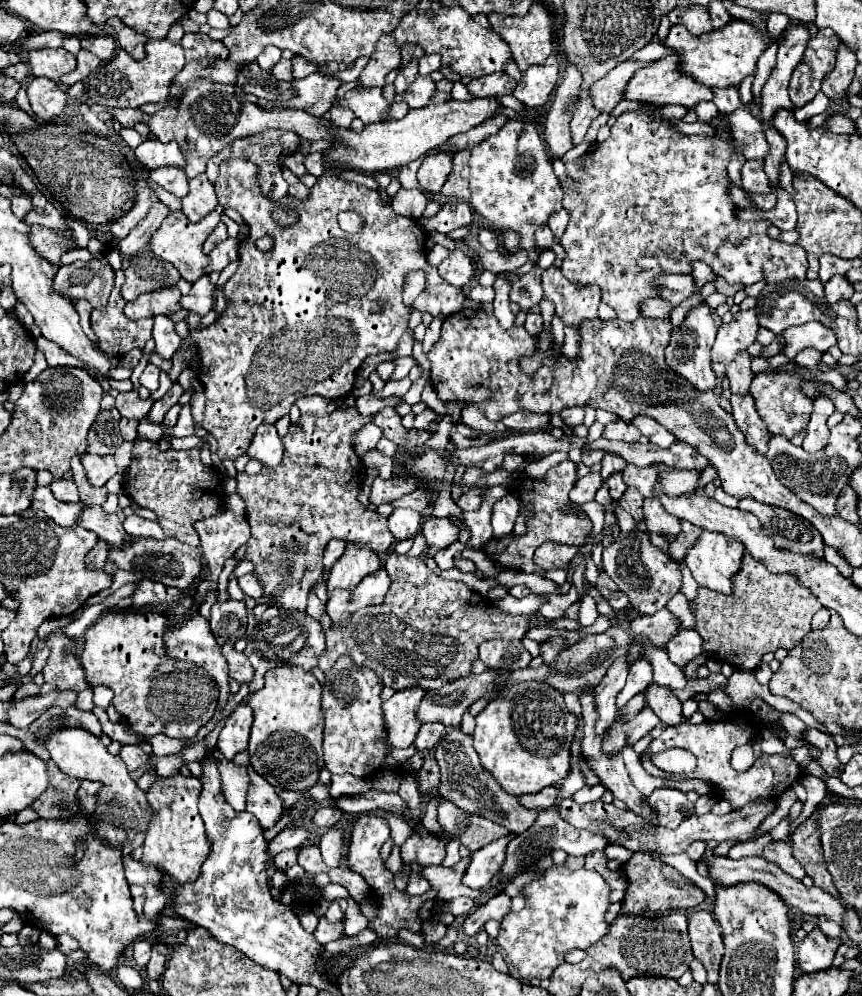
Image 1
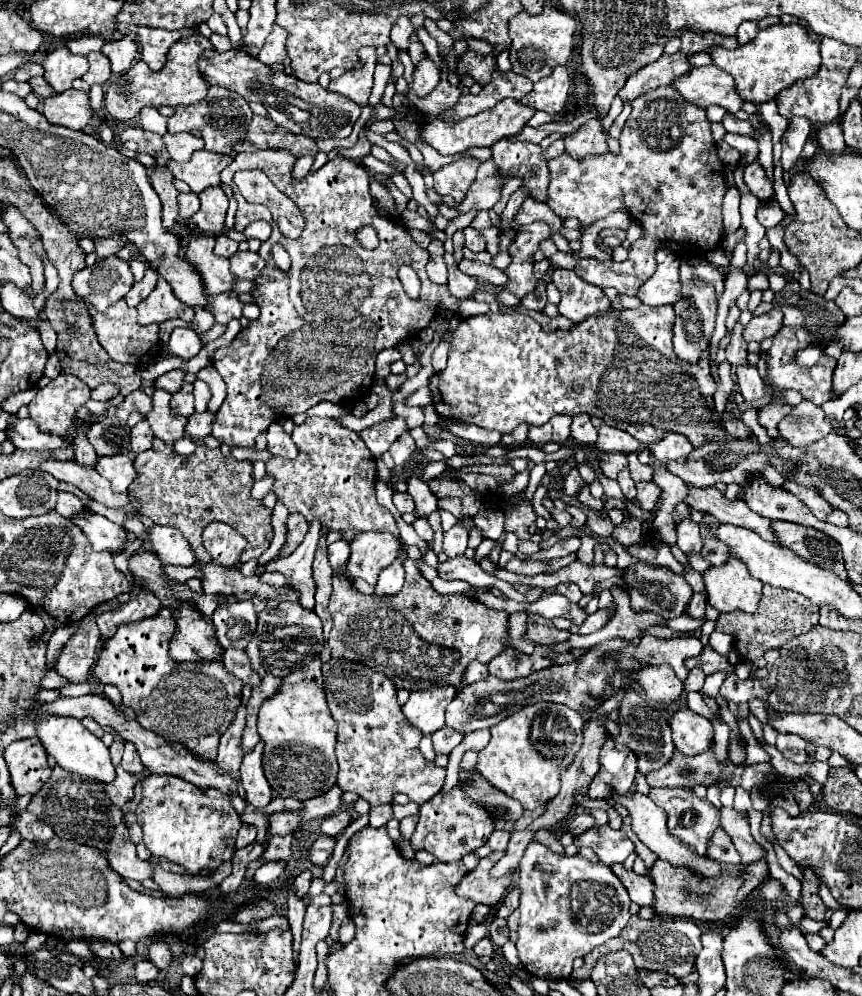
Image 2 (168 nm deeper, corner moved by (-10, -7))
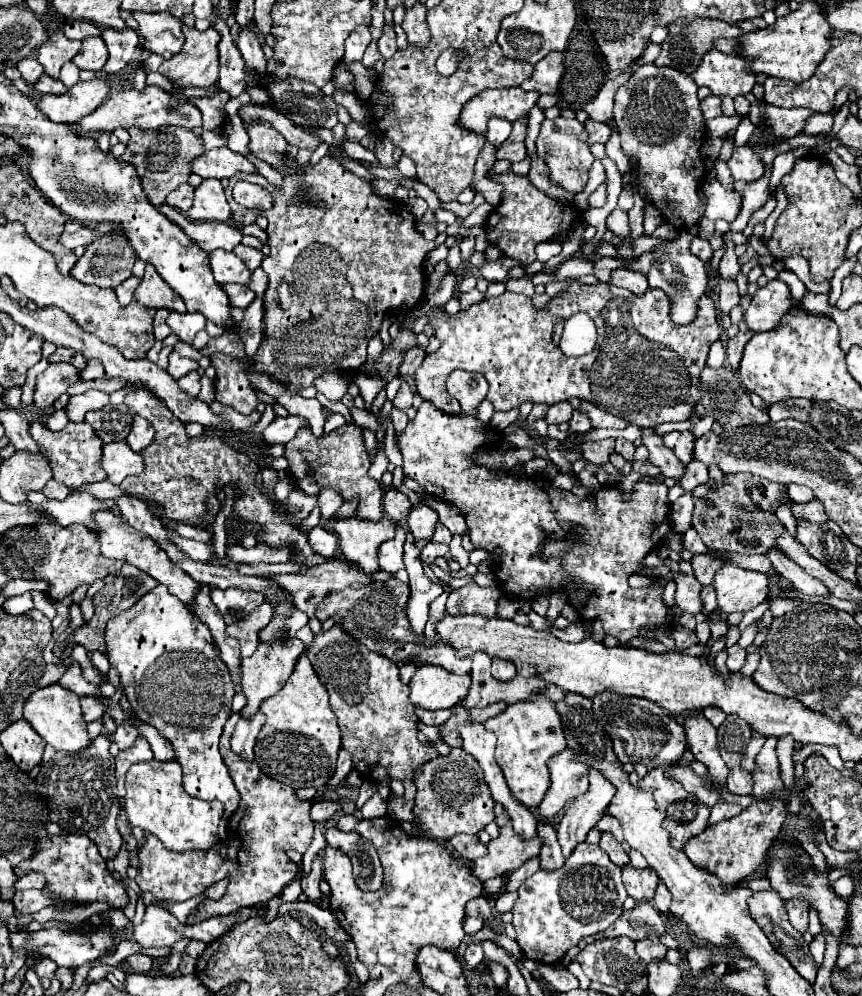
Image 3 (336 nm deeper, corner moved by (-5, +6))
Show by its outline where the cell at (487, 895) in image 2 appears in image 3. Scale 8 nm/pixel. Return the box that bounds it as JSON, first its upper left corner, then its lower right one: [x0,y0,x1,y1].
[475,823,543,881]

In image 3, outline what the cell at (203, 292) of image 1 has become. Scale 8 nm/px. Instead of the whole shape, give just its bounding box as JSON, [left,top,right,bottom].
[223,283,255,308]

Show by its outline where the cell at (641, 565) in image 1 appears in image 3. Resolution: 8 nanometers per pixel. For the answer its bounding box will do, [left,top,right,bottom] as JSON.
[675,573,703,613]

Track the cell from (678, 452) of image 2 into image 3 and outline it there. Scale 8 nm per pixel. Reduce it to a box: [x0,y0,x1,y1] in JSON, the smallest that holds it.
[663,431,695,465]

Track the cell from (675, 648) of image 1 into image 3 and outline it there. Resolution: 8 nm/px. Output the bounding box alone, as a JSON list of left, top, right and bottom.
[727,645,745,671]

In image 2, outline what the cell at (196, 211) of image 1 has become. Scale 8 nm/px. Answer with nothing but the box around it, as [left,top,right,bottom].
[192,186,228,234]

